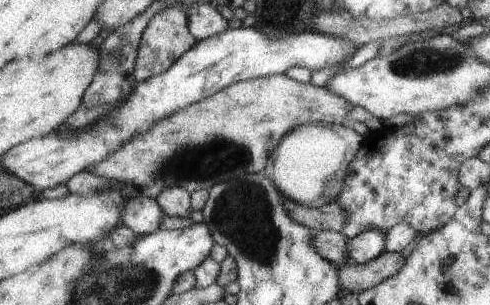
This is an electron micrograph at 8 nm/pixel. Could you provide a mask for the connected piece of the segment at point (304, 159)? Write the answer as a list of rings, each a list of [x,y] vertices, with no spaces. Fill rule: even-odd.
[[[306,123],[287,132],[266,159],[262,174],[290,201],[307,207],[319,207],[335,200],[341,191],[346,167],[354,160],[364,136],[344,125]]]

